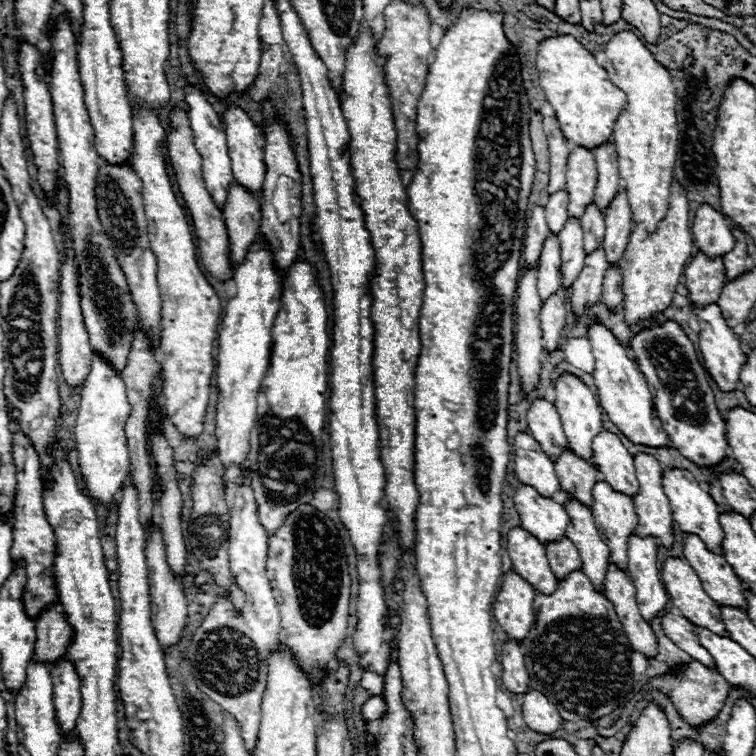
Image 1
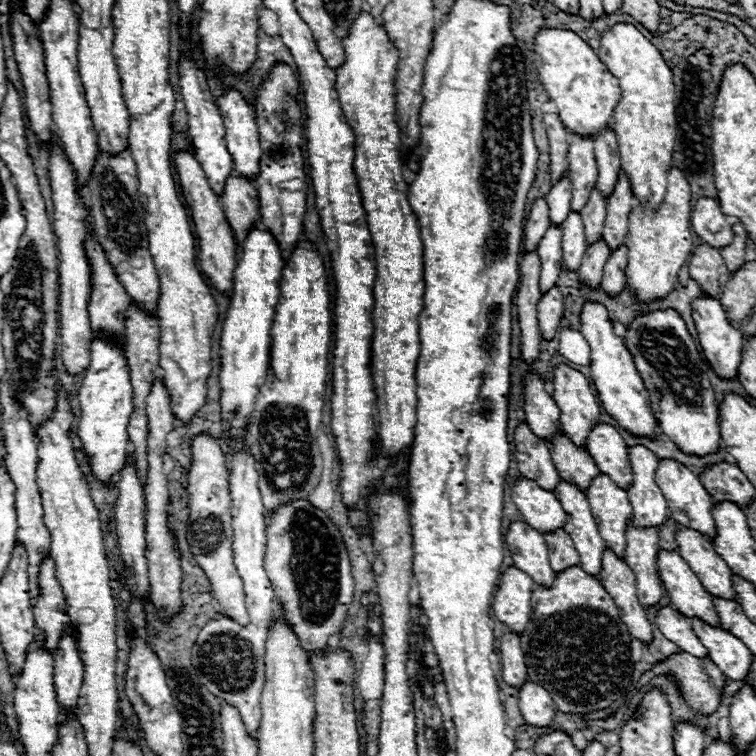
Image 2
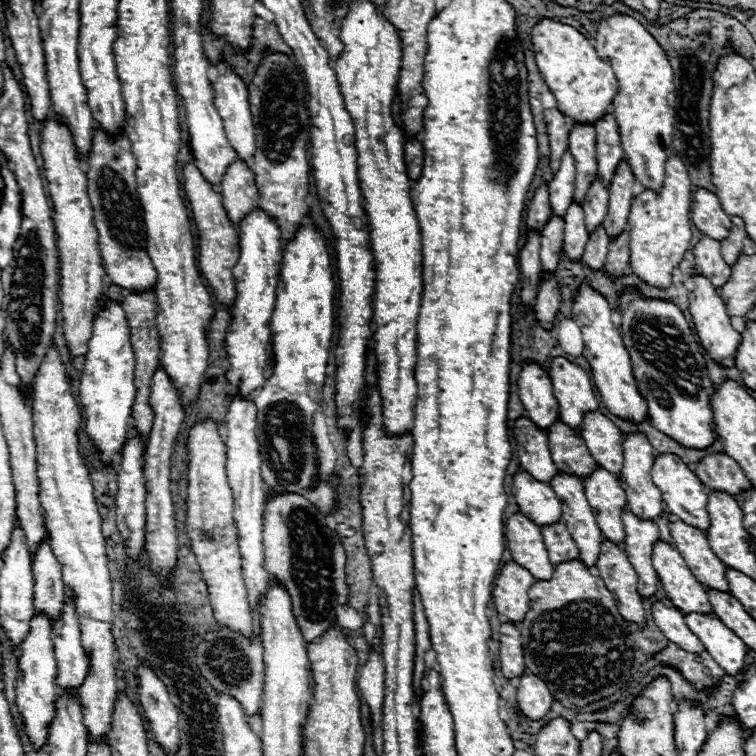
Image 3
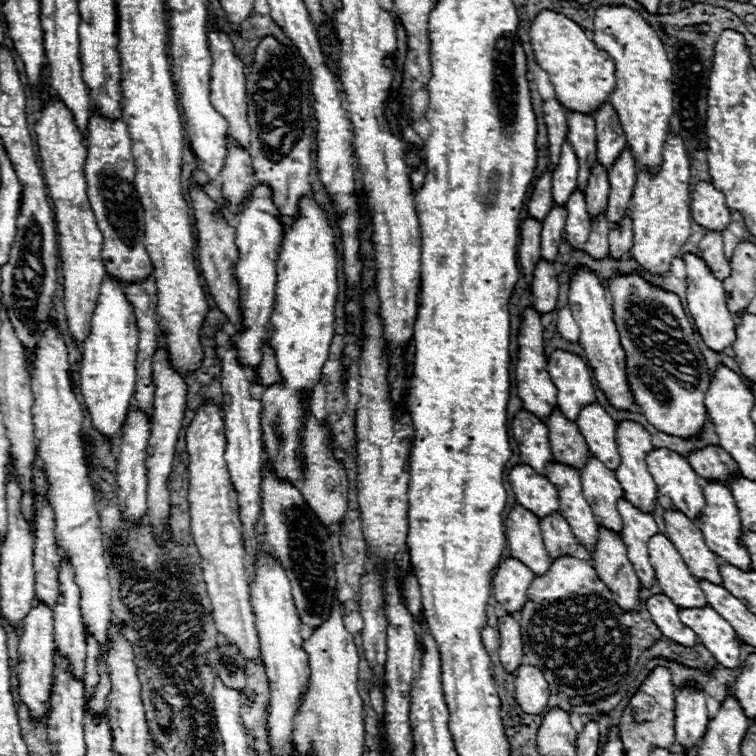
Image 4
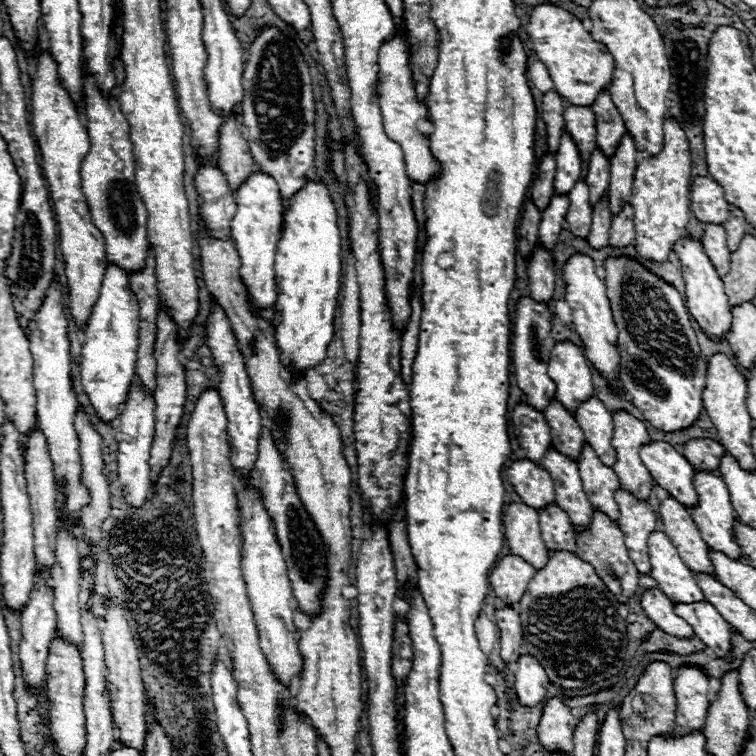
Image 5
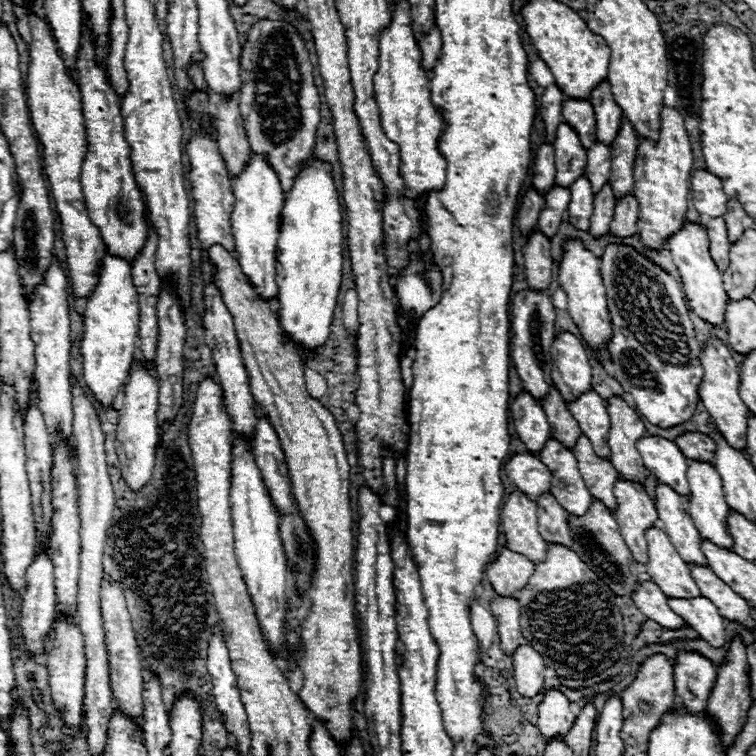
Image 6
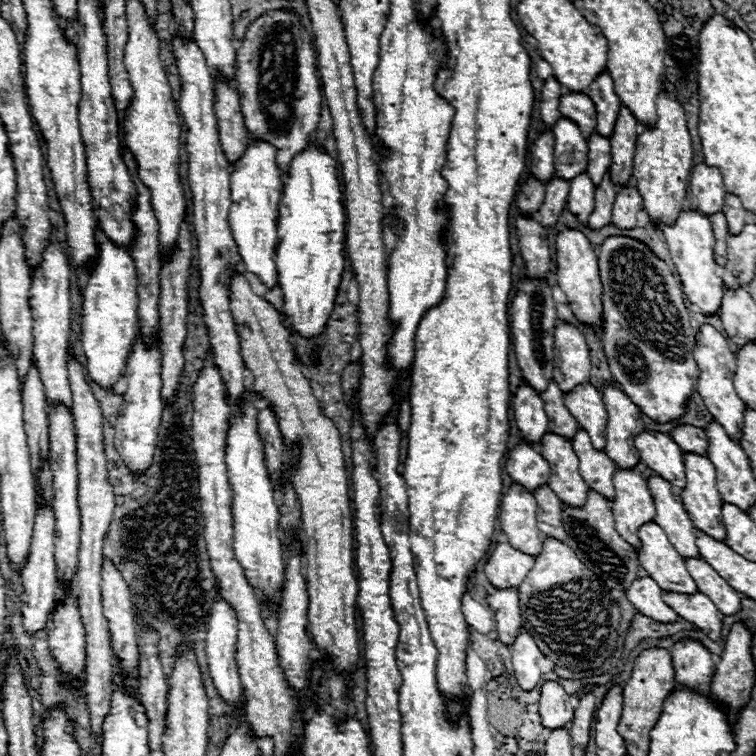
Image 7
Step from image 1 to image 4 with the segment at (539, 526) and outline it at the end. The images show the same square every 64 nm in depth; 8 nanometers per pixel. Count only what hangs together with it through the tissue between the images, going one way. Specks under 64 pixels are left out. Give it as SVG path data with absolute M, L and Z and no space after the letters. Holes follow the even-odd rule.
M518 464L510 470L508 478L518 502L538 518L558 510L558 492L554 484L546 476L536 474L532 466Z

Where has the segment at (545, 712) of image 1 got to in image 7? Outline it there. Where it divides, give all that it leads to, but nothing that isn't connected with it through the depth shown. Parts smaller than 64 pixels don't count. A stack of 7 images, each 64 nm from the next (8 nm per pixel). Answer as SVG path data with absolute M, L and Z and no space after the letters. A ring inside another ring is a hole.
M520 628L518 636L512 644L512 666L514 666L516 680L524 690L532 690L538 686L540 676L542 676L538 662L542 658L544 658L544 654L538 650L532 636L528 636L528 632L524 632L524 628Z

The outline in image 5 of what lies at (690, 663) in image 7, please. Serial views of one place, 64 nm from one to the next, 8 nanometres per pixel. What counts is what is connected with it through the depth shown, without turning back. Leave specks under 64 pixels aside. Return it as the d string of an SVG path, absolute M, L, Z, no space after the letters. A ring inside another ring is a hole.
M680 666L674 670L674 692L676 692L676 724L680 732L704 728L708 712L708 690L710 676L700 666Z

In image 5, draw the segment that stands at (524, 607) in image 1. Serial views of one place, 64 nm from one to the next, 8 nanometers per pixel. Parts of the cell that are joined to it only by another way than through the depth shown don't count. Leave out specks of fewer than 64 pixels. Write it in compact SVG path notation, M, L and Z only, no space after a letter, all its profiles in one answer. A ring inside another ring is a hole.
M506 554L492 570L490 570L490 586L498 598L504 600L504 604L516 604L520 602L522 594L528 588L528 582L536 570L524 560L514 554Z

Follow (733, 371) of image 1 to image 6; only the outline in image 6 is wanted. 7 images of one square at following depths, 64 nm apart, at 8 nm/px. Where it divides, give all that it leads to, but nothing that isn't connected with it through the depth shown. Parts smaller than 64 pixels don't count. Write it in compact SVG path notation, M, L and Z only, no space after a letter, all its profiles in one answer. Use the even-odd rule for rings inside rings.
M684 222L684 228L678 230L674 236L668 240L668 250L672 252L672 260L682 276L682 286L684 294L688 300L688 306L706 322L712 322L716 326L724 324L724 310L728 302L728 294L722 288L722 276L718 266L714 264L710 256L710 242L706 234L706 226L698 222Z

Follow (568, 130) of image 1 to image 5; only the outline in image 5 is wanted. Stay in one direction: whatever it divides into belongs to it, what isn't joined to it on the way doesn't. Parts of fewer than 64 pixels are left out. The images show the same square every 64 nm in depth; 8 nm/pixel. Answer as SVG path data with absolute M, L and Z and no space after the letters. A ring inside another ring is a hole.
M540 4L530 12L526 24L528 36L534 40L534 50L540 62L552 76L554 90L576 106L592 106L598 92L602 92L612 80L612 54L600 42L596 42L584 24L568 10L554 4Z

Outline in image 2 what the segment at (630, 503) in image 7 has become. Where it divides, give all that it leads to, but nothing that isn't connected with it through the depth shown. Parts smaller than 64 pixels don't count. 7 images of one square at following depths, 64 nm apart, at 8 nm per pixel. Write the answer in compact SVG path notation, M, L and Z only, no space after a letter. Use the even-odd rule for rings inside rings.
M628 520L626 528L626 552L624 558L636 574L638 600L644 608L656 606L664 596L664 588L656 570L656 552L658 552L658 530L640 528Z

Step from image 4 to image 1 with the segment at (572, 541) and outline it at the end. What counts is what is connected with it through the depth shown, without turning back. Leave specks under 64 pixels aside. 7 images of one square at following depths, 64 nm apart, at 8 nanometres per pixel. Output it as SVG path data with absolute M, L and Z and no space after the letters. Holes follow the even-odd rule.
M562 536L560 540L548 542L546 552L548 552L548 560L552 564L552 572L556 572L556 578L564 578L568 572L582 568L580 554L566 536Z

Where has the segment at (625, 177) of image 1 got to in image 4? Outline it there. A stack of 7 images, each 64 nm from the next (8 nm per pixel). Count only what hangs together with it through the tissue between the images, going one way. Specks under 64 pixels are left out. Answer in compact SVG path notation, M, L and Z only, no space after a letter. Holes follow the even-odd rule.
M598 6L594 10L592 38L616 62L616 88L608 102L624 126L626 144L642 168L658 170L672 116L672 66L666 58L664 44L656 36L656 30L628 6Z

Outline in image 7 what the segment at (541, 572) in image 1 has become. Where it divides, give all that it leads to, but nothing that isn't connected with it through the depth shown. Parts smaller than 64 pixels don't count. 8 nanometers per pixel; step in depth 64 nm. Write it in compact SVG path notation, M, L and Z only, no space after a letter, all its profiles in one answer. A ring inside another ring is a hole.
M512 484L500 502L500 526L508 536L508 542L530 556L542 552L542 538L536 522L536 498L520 484Z

